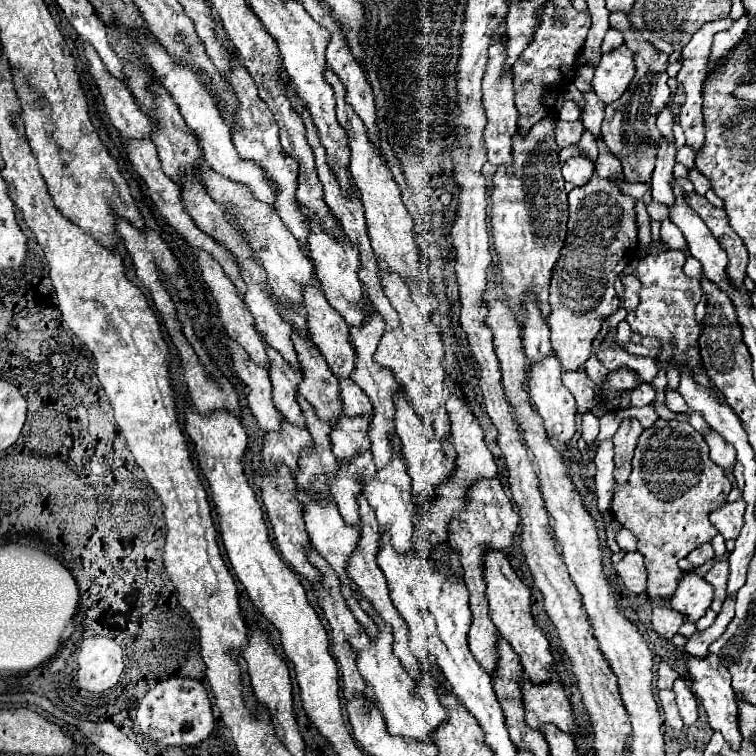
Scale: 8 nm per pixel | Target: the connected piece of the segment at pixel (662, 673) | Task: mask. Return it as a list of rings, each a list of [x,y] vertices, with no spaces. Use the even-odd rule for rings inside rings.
[[[661,663],[659,671],[657,671],[657,687],[659,689],[671,689],[673,681],[679,677],[679,673],[669,665],[669,663]]]

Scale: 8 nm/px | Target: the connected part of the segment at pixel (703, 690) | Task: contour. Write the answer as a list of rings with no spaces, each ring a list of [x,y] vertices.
[[[675,649],[677,657],[683,661],[685,665],[685,671],[691,679],[691,689],[693,693],[699,697],[701,705],[705,707],[707,711],[707,717],[709,717],[709,725],[713,731],[721,731],[725,741],[733,747],[733,749],[739,749],[741,745],[741,733],[739,733],[739,727],[737,727],[737,705],[735,705],[735,693],[733,693],[733,687],[731,687],[731,675],[729,671],[721,665],[719,657],[717,655],[707,655],[707,659],[691,659],[691,655],[687,655],[683,649]]]

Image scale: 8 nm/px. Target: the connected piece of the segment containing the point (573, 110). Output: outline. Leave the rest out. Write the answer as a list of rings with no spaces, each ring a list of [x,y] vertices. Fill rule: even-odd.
[[[566,99],[562,104],[562,110],[558,111],[558,118],[564,121],[576,121],[580,117],[578,105],[571,100]]]

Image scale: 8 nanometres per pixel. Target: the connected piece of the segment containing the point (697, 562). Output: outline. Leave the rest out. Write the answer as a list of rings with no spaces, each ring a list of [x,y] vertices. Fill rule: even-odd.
[[[703,543],[703,547],[697,547],[695,551],[691,551],[691,553],[687,555],[687,561],[689,561],[693,567],[701,567],[701,565],[703,565],[707,559],[711,559],[711,557],[715,557],[711,543]]]

